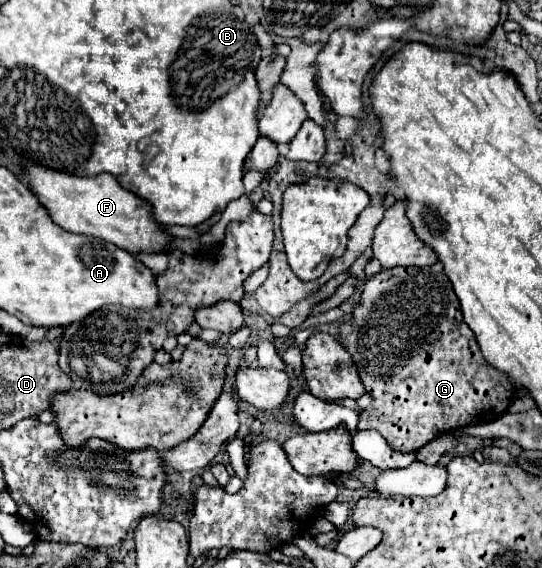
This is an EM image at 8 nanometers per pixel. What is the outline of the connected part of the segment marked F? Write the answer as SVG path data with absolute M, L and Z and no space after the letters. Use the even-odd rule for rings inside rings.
M21 161L21 165L29 177L29 189L39 197L39 203L59 227L81 235L101 237L129 253L163 253L165 247L169 247L171 237L153 221L151 205L131 191L125 191L109 173L75 177L43 165L33 165L33 161Z

